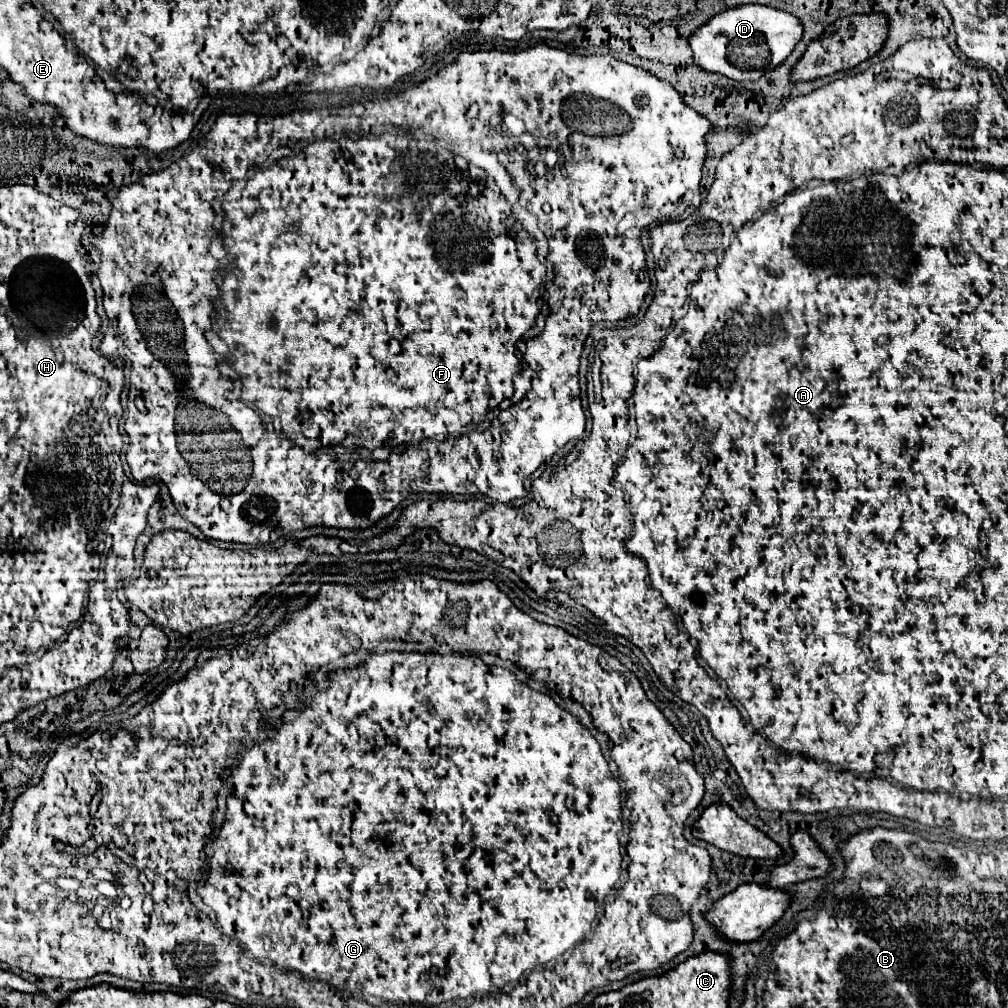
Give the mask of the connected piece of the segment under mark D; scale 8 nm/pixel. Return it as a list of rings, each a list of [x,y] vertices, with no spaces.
[[[744,4],[722,10],[706,20],[688,42],[692,58],[702,70],[716,72],[732,80],[758,80],[764,72],[784,62],[800,38],[802,24],[796,16],[782,10],[772,10],[770,6]]]

